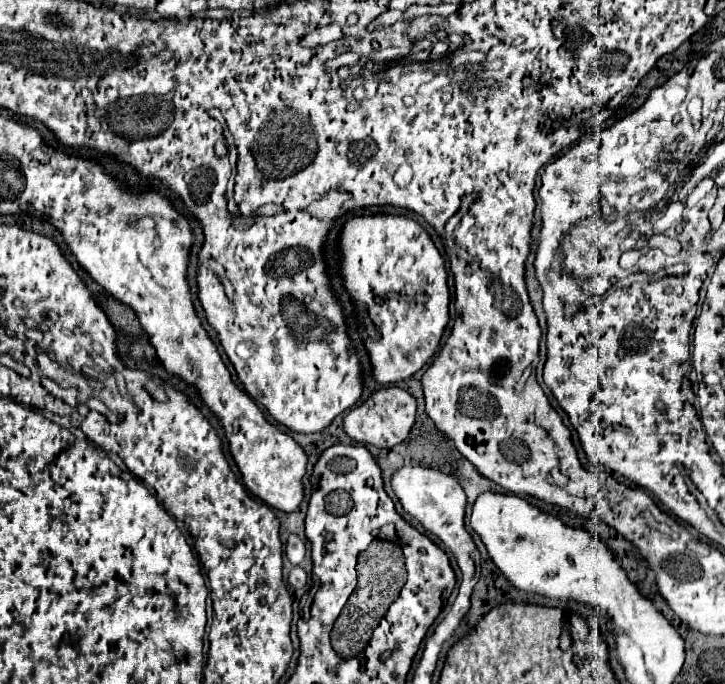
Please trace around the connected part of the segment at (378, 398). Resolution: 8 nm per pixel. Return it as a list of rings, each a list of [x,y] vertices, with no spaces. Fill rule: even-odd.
[[[397,386],[381,388],[373,392],[363,404],[347,412],[347,416],[343,418],[343,430],[355,442],[373,444],[377,448],[393,448],[395,444],[403,442],[409,436],[415,424],[415,412],[417,412],[417,402],[407,390]]]

